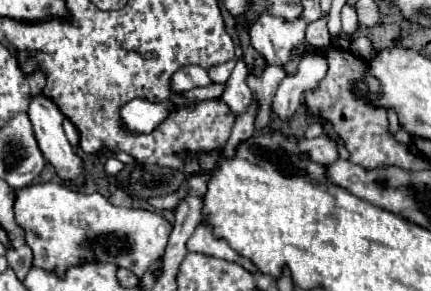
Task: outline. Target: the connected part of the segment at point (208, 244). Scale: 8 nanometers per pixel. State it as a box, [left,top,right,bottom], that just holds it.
[187,223,257,273]

